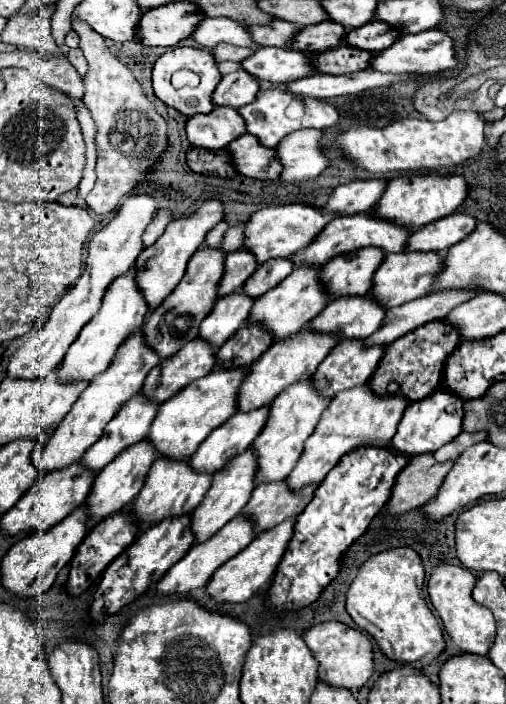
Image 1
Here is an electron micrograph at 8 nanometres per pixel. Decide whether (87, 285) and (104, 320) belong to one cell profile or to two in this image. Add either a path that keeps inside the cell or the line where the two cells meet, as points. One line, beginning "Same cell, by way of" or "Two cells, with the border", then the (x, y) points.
Two cells, with the border (58, 369), (68, 348), (78, 339), (82, 328), (100, 311), (102, 300), (112, 282), (117, 277), (128, 272), (130, 268), (133, 268)

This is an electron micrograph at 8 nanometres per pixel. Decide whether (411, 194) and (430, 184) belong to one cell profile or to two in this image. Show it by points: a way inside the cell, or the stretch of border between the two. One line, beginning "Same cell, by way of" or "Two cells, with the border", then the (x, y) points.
Same cell, by way of (419, 188)

